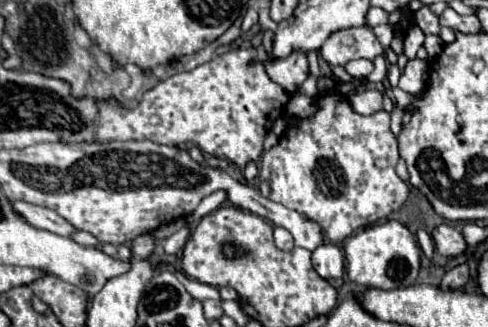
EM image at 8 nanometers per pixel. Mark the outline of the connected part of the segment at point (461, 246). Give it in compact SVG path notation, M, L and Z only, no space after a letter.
M439 225L433 231L433 241L435 241L437 251L445 257L457 257L457 255L465 253L465 249L467 249L463 235L449 225Z

